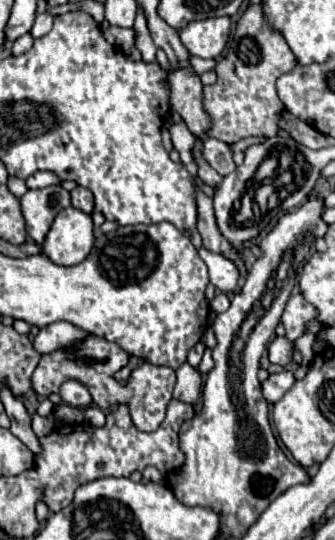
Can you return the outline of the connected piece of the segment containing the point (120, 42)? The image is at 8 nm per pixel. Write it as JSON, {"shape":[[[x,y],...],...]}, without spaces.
{"shape":[[[108,26],[108,28],[104,28],[104,38],[112,44],[112,46],[116,46],[116,48],[120,48],[120,50],[124,50],[124,52],[128,52],[132,46],[134,46],[134,30],[132,28],[118,28],[118,26]]]}

